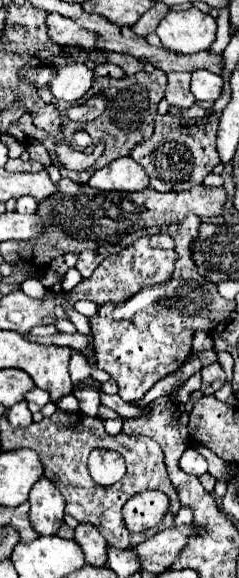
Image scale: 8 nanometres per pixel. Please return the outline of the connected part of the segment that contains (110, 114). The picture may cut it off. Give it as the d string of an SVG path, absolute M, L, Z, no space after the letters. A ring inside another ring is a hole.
M155 70L151 74L147 72L137 72L135 76L125 76L125 78L101 78L95 76L95 84L93 88L87 92L87 96L91 92L95 94L103 94L107 98L107 110L95 118L93 122L81 122L81 130L87 132L95 142L105 140L105 152L103 156L97 160L97 164L85 172L61 172L61 176L71 178L75 182L89 182L89 176L93 170L99 170L103 166L107 166L109 162L129 156L131 148L135 148L141 140L149 138L153 134L155 128L155 116L157 116L157 104L161 102L163 94L165 94L165 84L167 84L167 74L161 70Z

